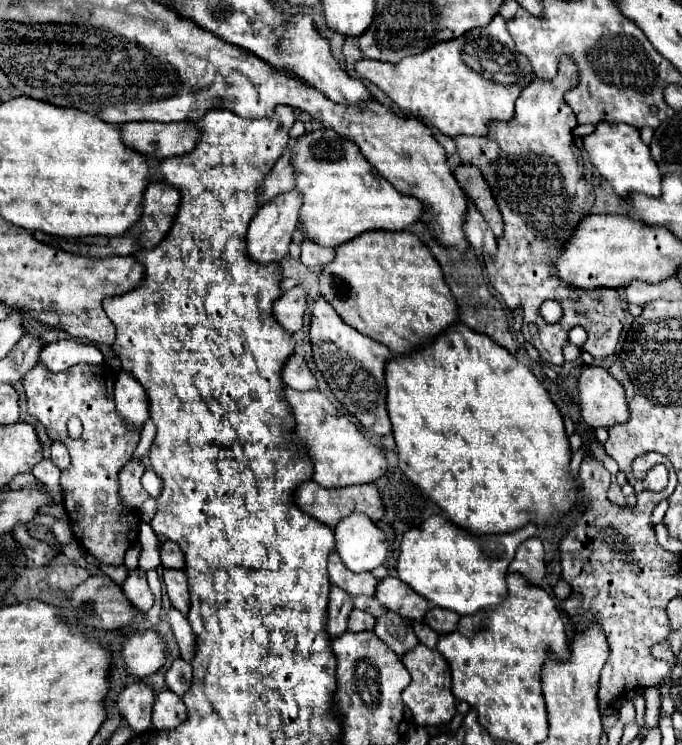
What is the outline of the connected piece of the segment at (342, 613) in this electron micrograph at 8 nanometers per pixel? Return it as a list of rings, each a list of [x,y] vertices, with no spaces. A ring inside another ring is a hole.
[[[332,586],[328,602],[328,622],[326,622],[328,624],[326,634],[330,638],[336,638],[346,632],[346,620],[350,612],[352,612],[352,598],[344,594],[344,590],[336,590],[336,586]]]

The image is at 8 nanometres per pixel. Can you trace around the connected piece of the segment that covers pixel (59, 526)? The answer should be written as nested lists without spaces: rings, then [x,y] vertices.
[[[58,520],[54,526],[52,526],[52,532],[56,536],[56,540],[62,544],[62,546],[68,546],[72,540],[74,540],[74,534],[70,530],[70,524],[64,522],[64,520]]]

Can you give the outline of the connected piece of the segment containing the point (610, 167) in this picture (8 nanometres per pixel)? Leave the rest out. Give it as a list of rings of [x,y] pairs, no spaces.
[[[598,122],[594,132],[582,138],[590,162],[600,172],[600,176],[614,188],[618,196],[628,196],[630,192],[642,192],[646,196],[660,196],[660,170],[650,156],[650,148],[640,140],[640,132],[628,124],[608,124]]]

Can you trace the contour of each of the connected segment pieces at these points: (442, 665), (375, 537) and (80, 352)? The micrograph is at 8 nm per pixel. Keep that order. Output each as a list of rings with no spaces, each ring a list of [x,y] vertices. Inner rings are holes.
[[[416,644],[412,650],[408,650],[408,654],[402,656],[402,664],[412,676],[410,684],[402,692],[402,700],[412,710],[414,720],[422,726],[428,726],[428,724],[438,726],[438,724],[450,722],[452,716],[456,714],[456,698],[450,690],[452,678],[450,678],[446,658],[438,650],[430,650],[424,644]]]
[[[366,514],[342,518],[334,528],[334,538],[336,552],[352,572],[370,572],[386,560],[386,536]]]
[[[58,340],[46,344],[38,358],[38,364],[42,364],[50,372],[62,372],[76,364],[100,366],[102,362],[104,358],[96,344],[86,344],[78,340]]]

